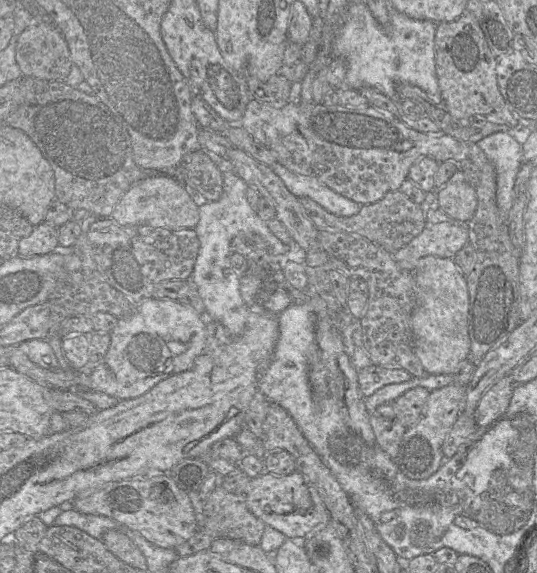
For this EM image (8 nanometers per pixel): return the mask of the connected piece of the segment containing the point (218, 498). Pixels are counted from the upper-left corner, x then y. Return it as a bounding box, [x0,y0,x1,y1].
[175,486,267,556]

